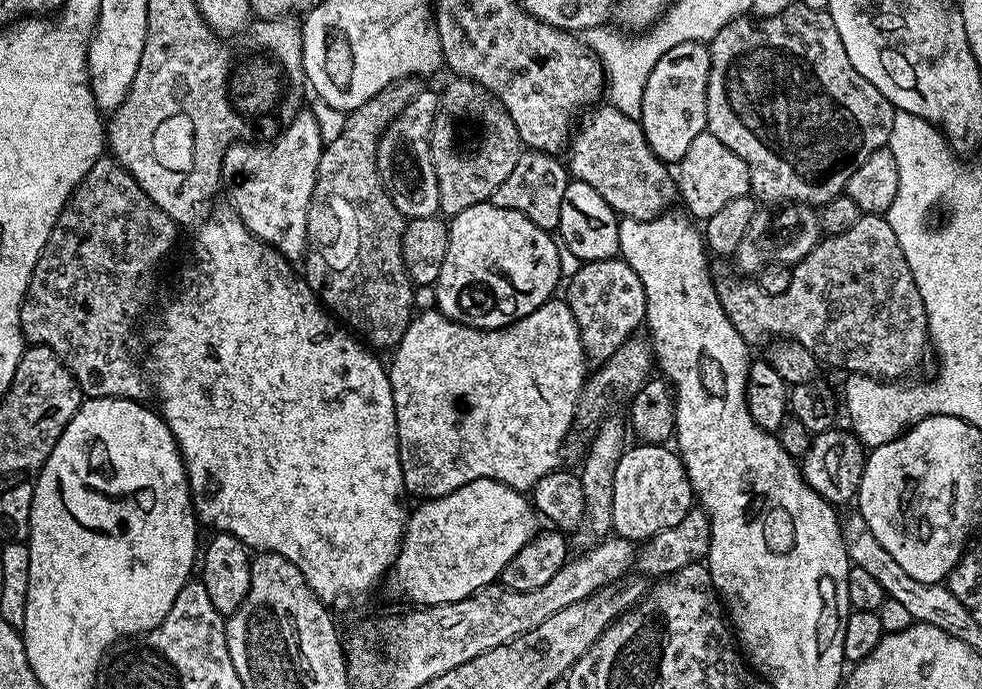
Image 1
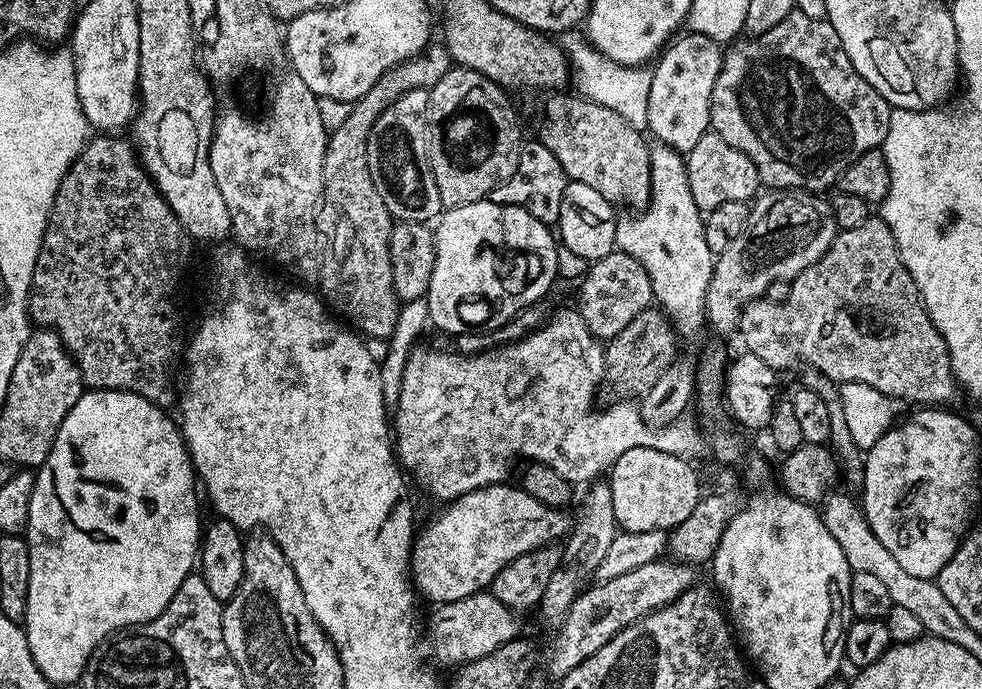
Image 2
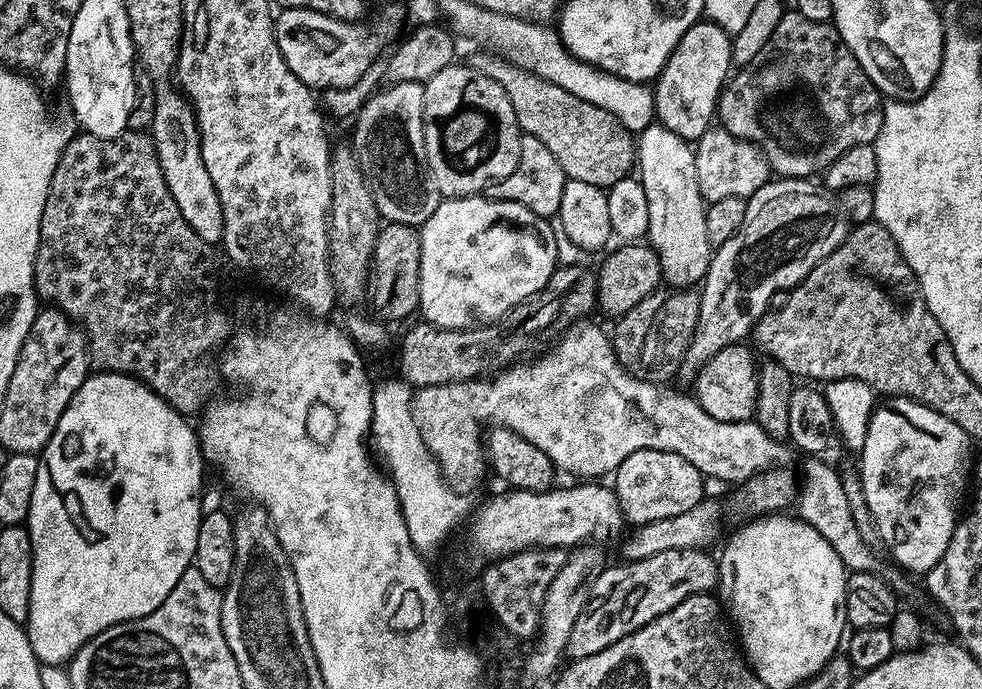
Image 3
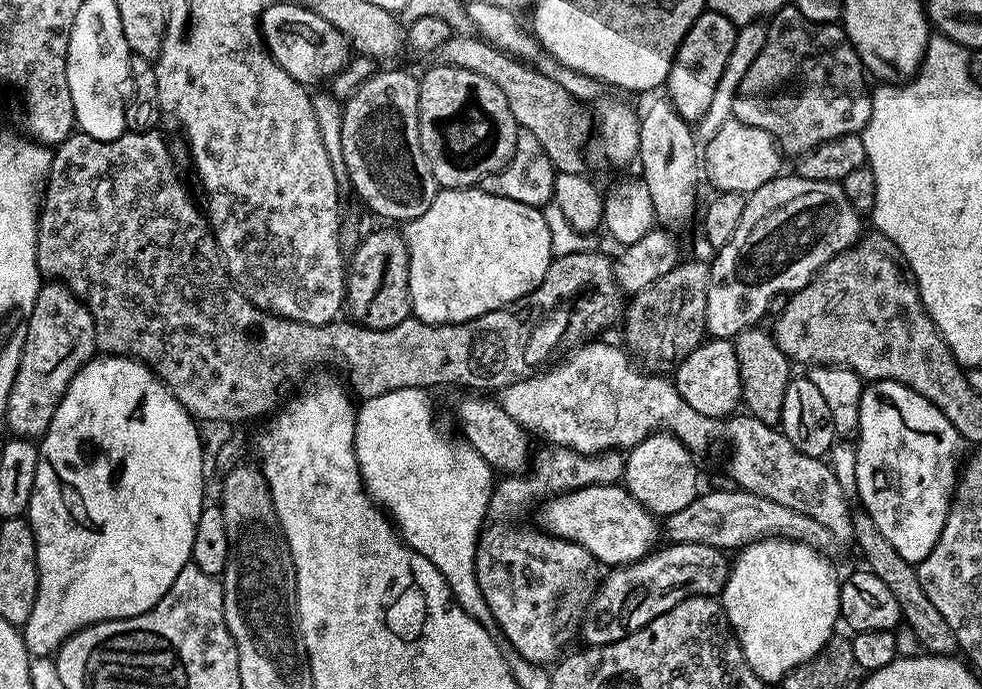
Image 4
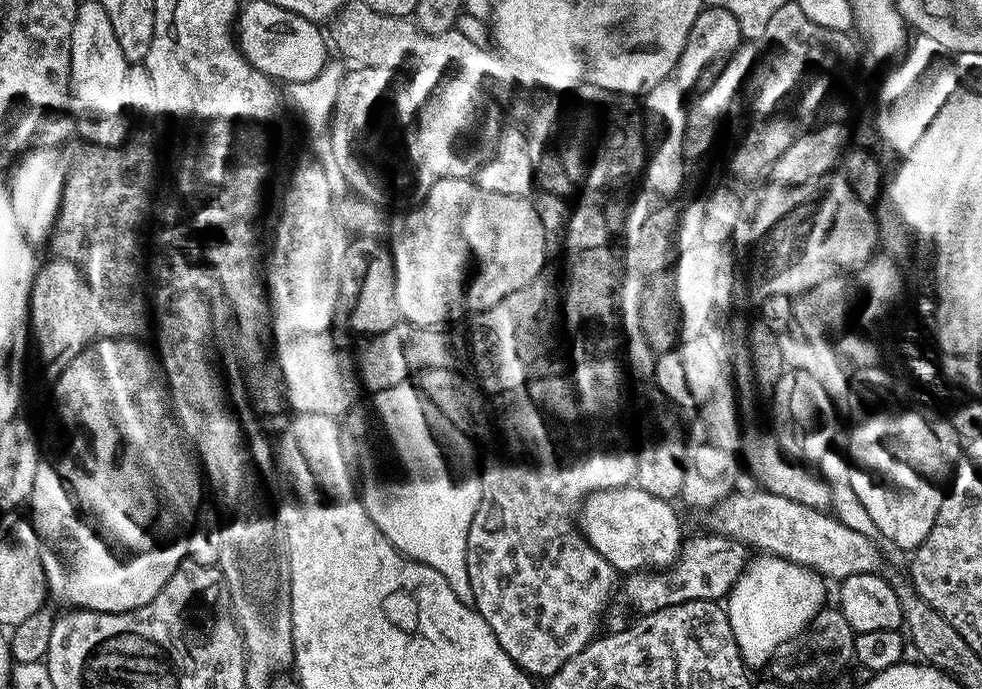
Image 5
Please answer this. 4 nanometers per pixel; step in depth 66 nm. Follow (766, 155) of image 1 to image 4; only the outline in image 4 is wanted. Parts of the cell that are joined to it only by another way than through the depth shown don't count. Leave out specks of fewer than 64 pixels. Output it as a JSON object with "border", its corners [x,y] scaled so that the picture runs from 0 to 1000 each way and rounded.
{"border":[[[799,9],[785,25],[781,36],[782,60],[776,78],[768,84],[768,96],[760,102],[760,113],[749,132],[745,167],[760,183],[772,183],[790,203],[790,213],[799,228],[814,229],[846,203],[879,193],[886,177],[888,141],[880,118],[882,100],[872,70],[864,58],[854,33],[834,35],[823,30],[811,10]]]}

